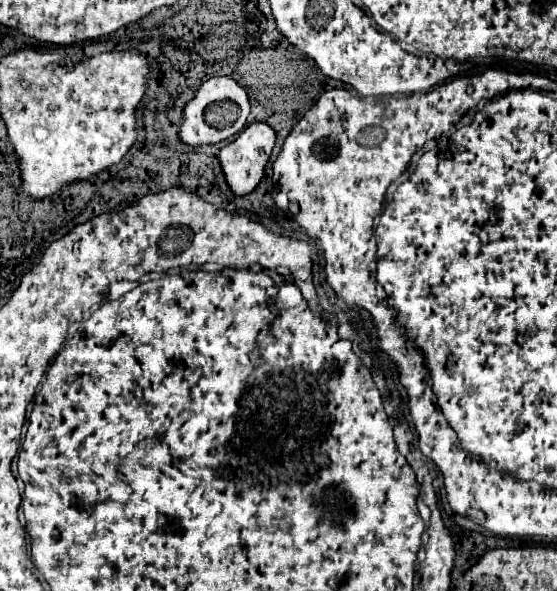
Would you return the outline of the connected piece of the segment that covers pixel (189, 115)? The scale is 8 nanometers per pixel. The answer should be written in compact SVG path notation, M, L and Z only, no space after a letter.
M212 77L208 79L196 93L196 97L184 107L184 123L178 131L180 139L186 145L214 145L238 135L248 119L250 101L248 93L242 85L238 85L232 77Z

